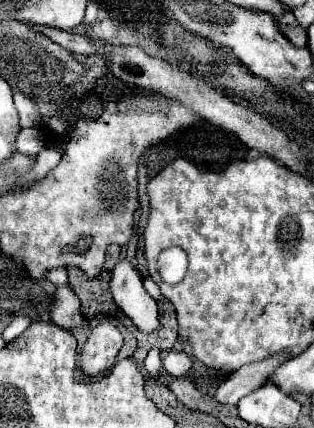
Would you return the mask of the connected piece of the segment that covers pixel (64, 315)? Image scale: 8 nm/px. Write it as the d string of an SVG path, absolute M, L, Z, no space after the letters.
M62 285L56 289L48 311L50 311L50 319L66 331L78 329L84 321L84 317L80 313L80 301L70 285Z

